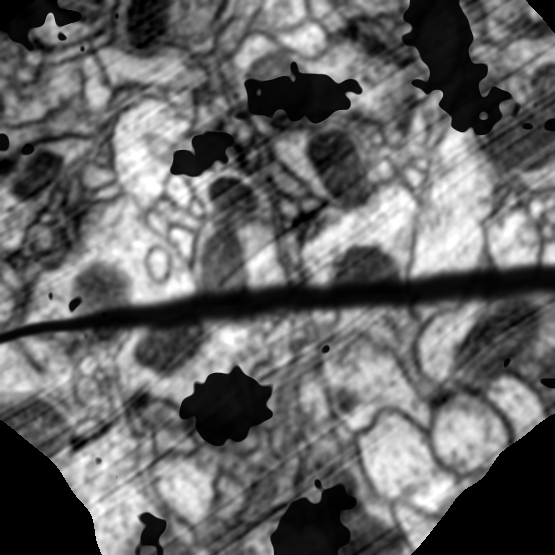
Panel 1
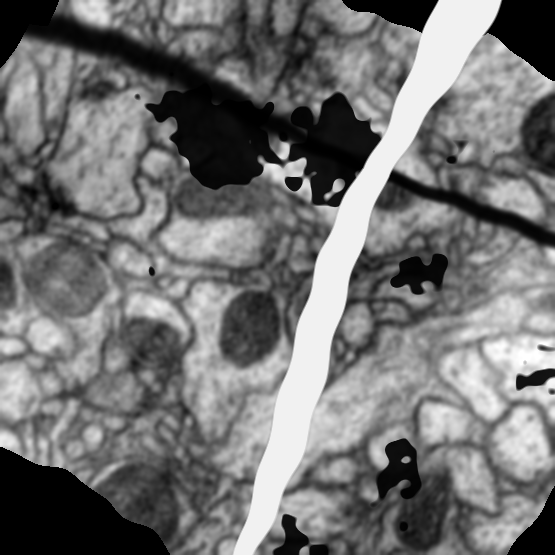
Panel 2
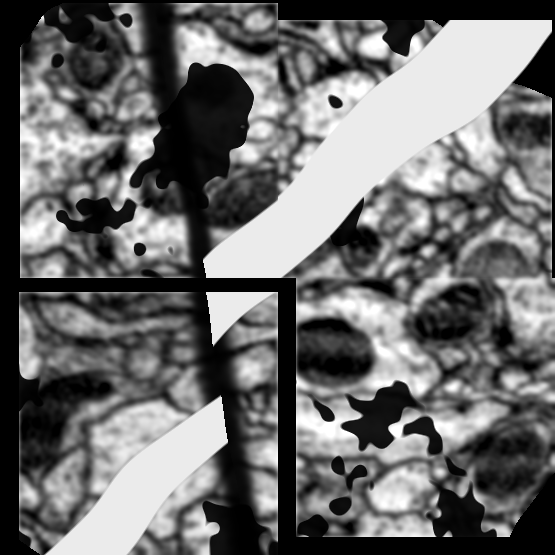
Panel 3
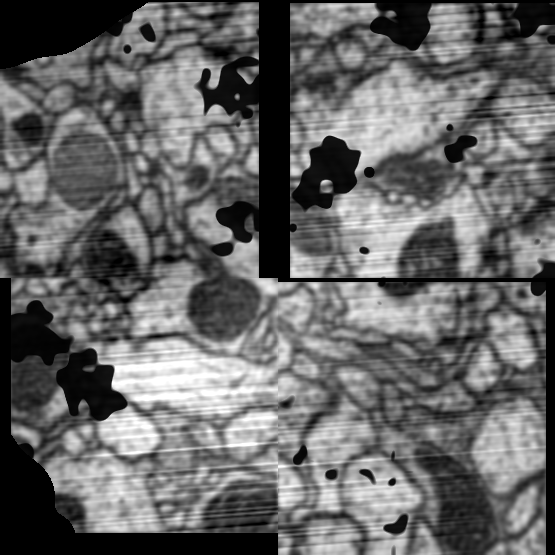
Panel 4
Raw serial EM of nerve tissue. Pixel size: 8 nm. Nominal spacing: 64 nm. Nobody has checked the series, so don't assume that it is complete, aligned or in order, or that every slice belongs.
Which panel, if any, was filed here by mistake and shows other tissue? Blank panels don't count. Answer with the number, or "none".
none

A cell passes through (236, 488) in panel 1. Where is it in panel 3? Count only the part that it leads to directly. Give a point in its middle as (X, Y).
(49, 269)

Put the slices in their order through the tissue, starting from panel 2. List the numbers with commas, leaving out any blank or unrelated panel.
2, 4, 3, 1

